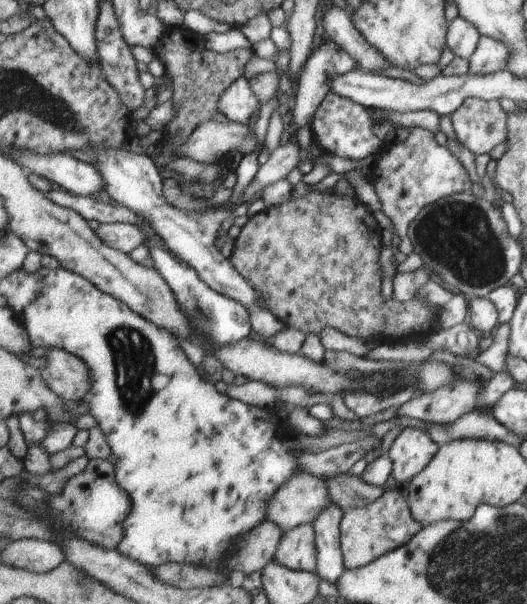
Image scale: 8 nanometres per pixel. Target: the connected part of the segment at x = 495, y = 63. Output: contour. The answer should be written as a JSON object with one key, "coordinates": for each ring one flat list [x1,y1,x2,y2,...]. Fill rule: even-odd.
{"coordinates":[[480,36,475,50,468,58,467,73,489,75,503,70,505,63,507,63,507,57,509,57,509,51,503,43,487,36]]}

